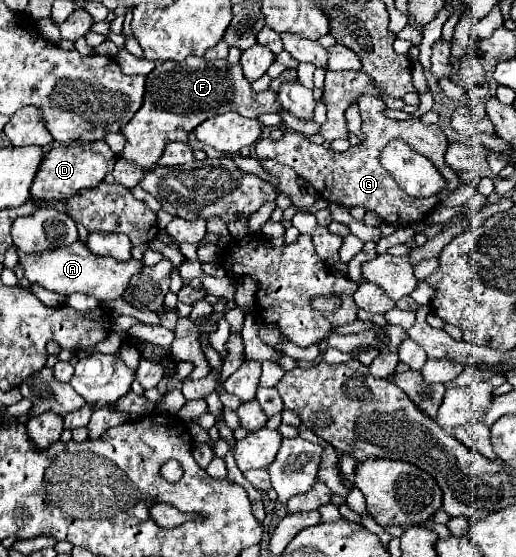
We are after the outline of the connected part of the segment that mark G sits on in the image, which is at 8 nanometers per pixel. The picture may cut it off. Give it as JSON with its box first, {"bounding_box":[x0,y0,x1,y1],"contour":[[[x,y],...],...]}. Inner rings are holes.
{"bounding_box":[255,95,461,227],"contour":[[[363,95],[359,99],[359,111],[361,111],[361,119],[363,119],[365,141],[361,141],[359,145],[349,147],[343,153],[337,153],[337,151],[327,149],[323,145],[309,143],[303,135],[285,133],[279,141],[273,141],[273,139],[261,139],[261,141],[257,141],[255,155],[259,159],[267,157],[267,159],[275,159],[275,161],[291,167],[297,173],[297,177],[301,177],[303,181],[307,181],[321,195],[321,199],[325,199],[329,203],[337,203],[337,205],[343,205],[347,209],[363,207],[365,211],[377,213],[381,217],[381,221],[385,221],[389,225],[397,225],[397,227],[409,227],[413,223],[421,223],[423,219],[429,217],[429,213],[447,195],[451,195],[455,189],[459,189],[461,175],[457,171],[453,171],[445,163],[447,135],[443,133],[443,129],[437,123],[435,125],[427,125],[419,117],[397,121],[397,119],[387,117],[385,109],[387,109],[387,105],[379,97]],[[391,139],[403,139],[413,151],[417,151],[423,157],[427,157],[429,161],[433,161],[433,165],[447,179],[447,187],[439,195],[433,195],[433,197],[427,197],[427,199],[407,197],[407,193],[403,193],[393,183],[393,179],[389,177],[389,173],[379,165],[379,155],[381,155],[381,151],[385,149],[385,145]]]}

